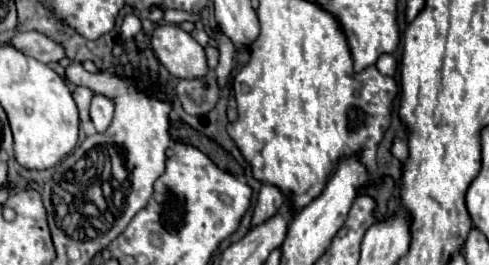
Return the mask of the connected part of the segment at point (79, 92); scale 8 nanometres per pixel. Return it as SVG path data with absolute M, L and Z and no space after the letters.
M79 86L75 88L73 92L73 100L77 102L77 108L79 108L79 118L83 124L89 124L91 122L91 116L89 116L89 104L91 104L91 98L93 98L93 92L85 86Z

